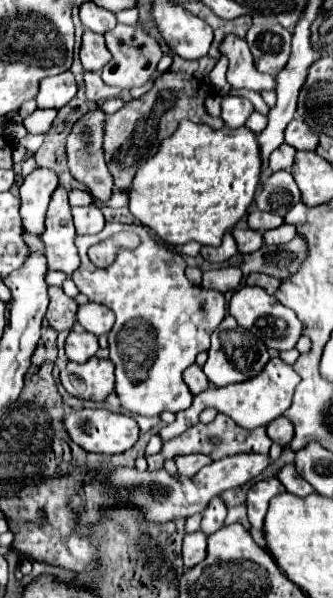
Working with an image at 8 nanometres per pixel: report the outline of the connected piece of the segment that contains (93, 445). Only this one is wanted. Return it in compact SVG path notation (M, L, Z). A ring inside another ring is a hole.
M72 409L66 413L64 427L70 439L86 451L94 453L124 453L138 441L138 425L124 413L112 413L108 409Z

